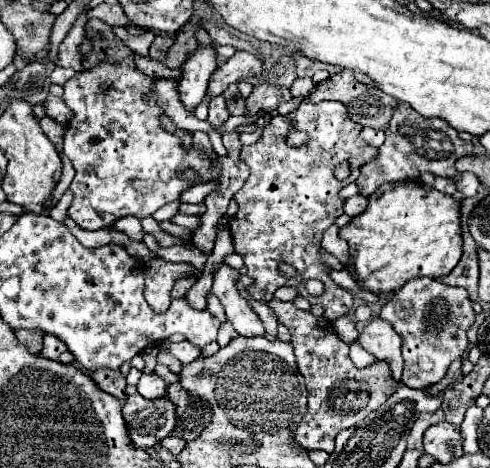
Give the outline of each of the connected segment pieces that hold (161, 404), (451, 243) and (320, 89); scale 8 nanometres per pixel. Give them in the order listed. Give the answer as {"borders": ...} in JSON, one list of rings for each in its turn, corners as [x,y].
{"borders":[[[[142,395],[126,397],[122,415],[128,421],[126,427],[136,449],[150,449],[168,437],[176,425],[174,405],[168,399],[146,401]]],[[[414,181],[394,185],[390,191],[372,193],[366,211],[340,227],[340,237],[350,245],[346,269],[352,279],[376,295],[388,295],[412,277],[438,279],[454,269],[462,255],[460,203]]],[[[346,69],[330,75],[328,79],[324,79],[322,83],[316,85],[316,89],[304,97],[306,103],[318,103],[318,101],[324,101],[324,99],[334,99],[334,101],[340,101],[348,107],[348,117],[364,127],[372,127],[372,129],[386,129],[398,101],[386,93],[382,93],[378,87],[368,87],[364,83],[358,83],[354,79],[354,75]]]]}

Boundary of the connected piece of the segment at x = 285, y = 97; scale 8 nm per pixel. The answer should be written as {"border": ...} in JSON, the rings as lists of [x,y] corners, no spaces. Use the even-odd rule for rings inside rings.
{"border":[[[256,85],[252,95],[246,99],[246,115],[258,117],[262,111],[276,111],[282,101],[290,101],[290,89],[276,87],[276,85]]]}

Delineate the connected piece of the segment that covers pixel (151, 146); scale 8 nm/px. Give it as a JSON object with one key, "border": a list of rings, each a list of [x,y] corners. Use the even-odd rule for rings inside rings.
{"border":[[[132,57],[124,59],[118,65],[100,63],[98,67],[76,73],[72,79],[64,83],[64,101],[72,109],[72,119],[66,127],[64,135],[64,155],[72,161],[76,169],[76,177],[70,185],[70,191],[74,195],[70,205],[70,217],[88,231],[110,227],[116,219],[124,215],[134,215],[138,219],[152,215],[162,205],[176,201],[184,189],[190,187],[188,181],[182,181],[176,177],[178,169],[194,169],[198,173],[198,181],[212,181],[216,179],[216,173],[210,169],[210,159],[190,147],[188,151],[182,147],[180,139],[166,133],[158,117],[162,115],[160,107],[154,103],[144,103],[142,97],[152,91],[154,79],[146,77],[134,67]]]}

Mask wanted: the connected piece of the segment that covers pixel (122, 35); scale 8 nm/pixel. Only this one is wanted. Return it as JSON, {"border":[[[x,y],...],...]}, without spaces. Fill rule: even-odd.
{"border":[[[112,27],[112,31],[118,35],[118,39],[124,39],[124,45],[128,45],[134,53],[140,53],[140,55],[148,55],[148,47],[150,47],[150,41],[154,39],[154,33],[148,31],[144,35],[130,35],[124,27]]]}

